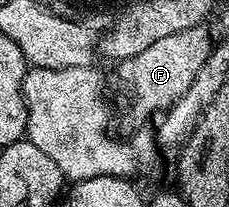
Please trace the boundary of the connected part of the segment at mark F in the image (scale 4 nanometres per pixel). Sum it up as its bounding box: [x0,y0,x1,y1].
[117,25,211,119]

